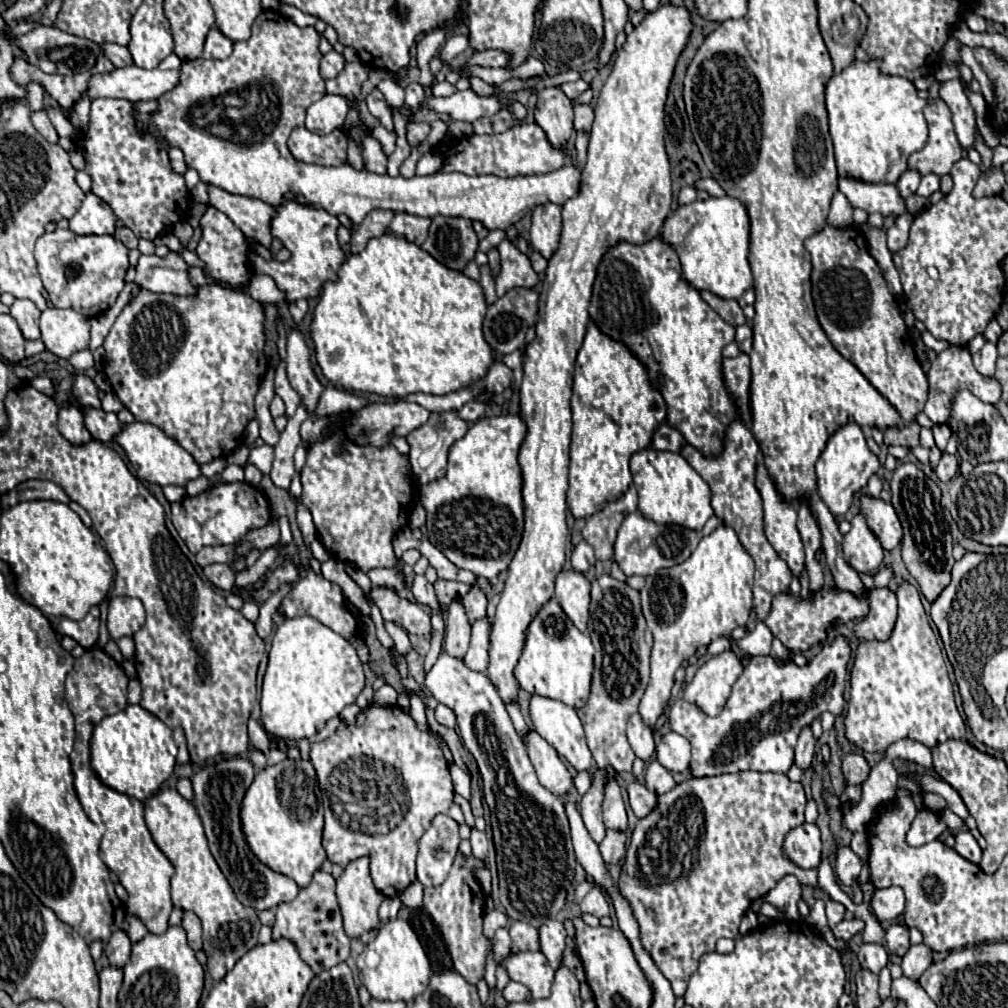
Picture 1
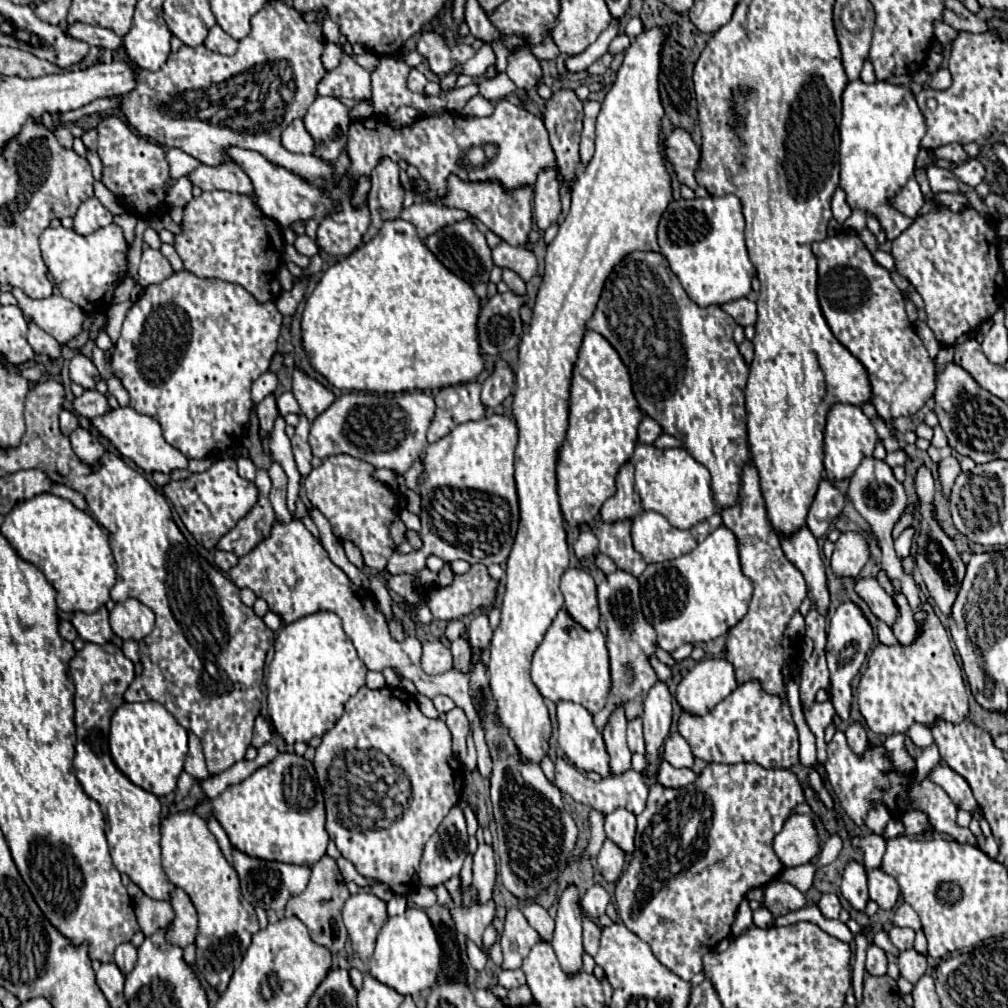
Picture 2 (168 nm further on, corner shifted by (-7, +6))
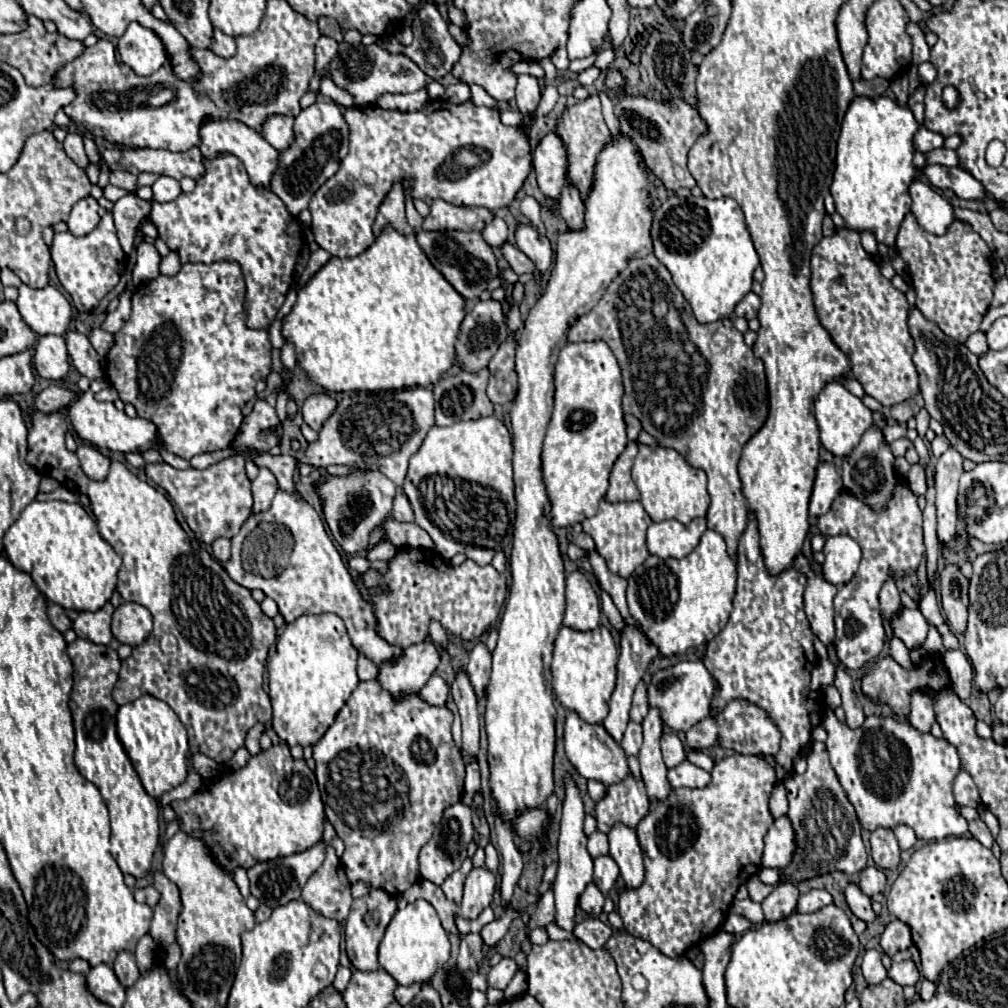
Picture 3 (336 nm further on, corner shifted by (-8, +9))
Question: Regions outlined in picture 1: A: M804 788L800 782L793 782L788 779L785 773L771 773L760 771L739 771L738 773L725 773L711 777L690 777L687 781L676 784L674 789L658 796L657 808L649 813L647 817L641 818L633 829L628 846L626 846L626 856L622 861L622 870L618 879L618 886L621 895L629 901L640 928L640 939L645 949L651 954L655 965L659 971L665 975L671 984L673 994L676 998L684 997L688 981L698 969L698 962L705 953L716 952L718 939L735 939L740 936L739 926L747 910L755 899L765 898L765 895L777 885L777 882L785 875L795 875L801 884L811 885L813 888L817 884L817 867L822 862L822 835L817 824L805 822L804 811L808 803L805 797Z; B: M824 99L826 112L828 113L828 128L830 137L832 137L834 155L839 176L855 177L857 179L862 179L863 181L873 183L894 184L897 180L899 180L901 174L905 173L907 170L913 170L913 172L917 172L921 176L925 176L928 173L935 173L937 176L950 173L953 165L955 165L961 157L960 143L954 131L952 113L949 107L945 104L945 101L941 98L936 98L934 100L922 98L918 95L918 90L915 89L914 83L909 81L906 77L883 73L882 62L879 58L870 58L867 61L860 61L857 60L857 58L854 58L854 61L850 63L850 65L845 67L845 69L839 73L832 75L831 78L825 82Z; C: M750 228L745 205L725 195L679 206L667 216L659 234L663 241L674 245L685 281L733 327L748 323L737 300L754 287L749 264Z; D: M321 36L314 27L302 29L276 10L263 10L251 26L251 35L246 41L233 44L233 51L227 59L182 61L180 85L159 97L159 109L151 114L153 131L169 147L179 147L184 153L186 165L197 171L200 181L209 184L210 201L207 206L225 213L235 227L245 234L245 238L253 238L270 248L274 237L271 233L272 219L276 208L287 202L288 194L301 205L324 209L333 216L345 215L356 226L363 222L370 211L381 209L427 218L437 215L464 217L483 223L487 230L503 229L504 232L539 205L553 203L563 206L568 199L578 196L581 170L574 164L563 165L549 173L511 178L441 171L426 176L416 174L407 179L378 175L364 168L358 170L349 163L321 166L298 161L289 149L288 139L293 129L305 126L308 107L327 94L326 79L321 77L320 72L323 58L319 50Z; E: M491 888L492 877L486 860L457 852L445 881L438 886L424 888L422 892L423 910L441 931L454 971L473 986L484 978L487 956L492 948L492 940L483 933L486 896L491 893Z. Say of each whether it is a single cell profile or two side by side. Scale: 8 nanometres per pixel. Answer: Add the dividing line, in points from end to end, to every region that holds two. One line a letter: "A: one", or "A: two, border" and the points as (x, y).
A: two, border (804, 822), (787, 834), (784, 838), (783, 850), (801, 867), (815, 869)
B: two, border (932, 101), (923, 108), (928, 137), (924, 146), (907, 159), (908, 169)
C: two, border (698, 291), (706, 289), (718, 296), (734, 298), (736, 300)
D: two, border (209, 185), (218, 186), (235, 194), (258, 198), (275, 208)
E: two, border (486, 868), (479, 868), (474, 873), (486, 895)

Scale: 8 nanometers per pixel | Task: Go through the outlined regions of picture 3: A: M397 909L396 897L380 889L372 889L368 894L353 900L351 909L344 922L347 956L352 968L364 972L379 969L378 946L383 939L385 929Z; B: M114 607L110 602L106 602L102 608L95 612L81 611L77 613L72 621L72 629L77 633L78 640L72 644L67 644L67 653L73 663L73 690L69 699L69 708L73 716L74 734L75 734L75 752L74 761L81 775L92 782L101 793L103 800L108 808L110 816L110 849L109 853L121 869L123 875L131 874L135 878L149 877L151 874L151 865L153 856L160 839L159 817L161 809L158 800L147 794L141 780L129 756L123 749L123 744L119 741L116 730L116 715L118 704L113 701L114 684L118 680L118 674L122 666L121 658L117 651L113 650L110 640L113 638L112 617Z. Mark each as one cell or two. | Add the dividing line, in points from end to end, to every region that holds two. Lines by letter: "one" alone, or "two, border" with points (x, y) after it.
A: one
B: two, border (78, 638), (93, 642), (107, 645)

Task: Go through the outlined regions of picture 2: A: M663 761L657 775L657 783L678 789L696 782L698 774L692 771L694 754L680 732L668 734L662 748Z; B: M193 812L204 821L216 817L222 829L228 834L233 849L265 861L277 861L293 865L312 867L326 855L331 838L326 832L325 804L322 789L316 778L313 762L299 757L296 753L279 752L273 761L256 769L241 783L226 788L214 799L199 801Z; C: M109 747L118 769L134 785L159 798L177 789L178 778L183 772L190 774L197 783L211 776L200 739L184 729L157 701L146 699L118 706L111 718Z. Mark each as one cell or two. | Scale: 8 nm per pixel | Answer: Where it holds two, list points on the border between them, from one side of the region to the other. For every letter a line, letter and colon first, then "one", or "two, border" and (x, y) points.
A: two, border (663, 760), (676, 767), (690, 768)
B: one
C: two, border (189, 732), (187, 735), (188, 750), (184, 759), (183, 771)

